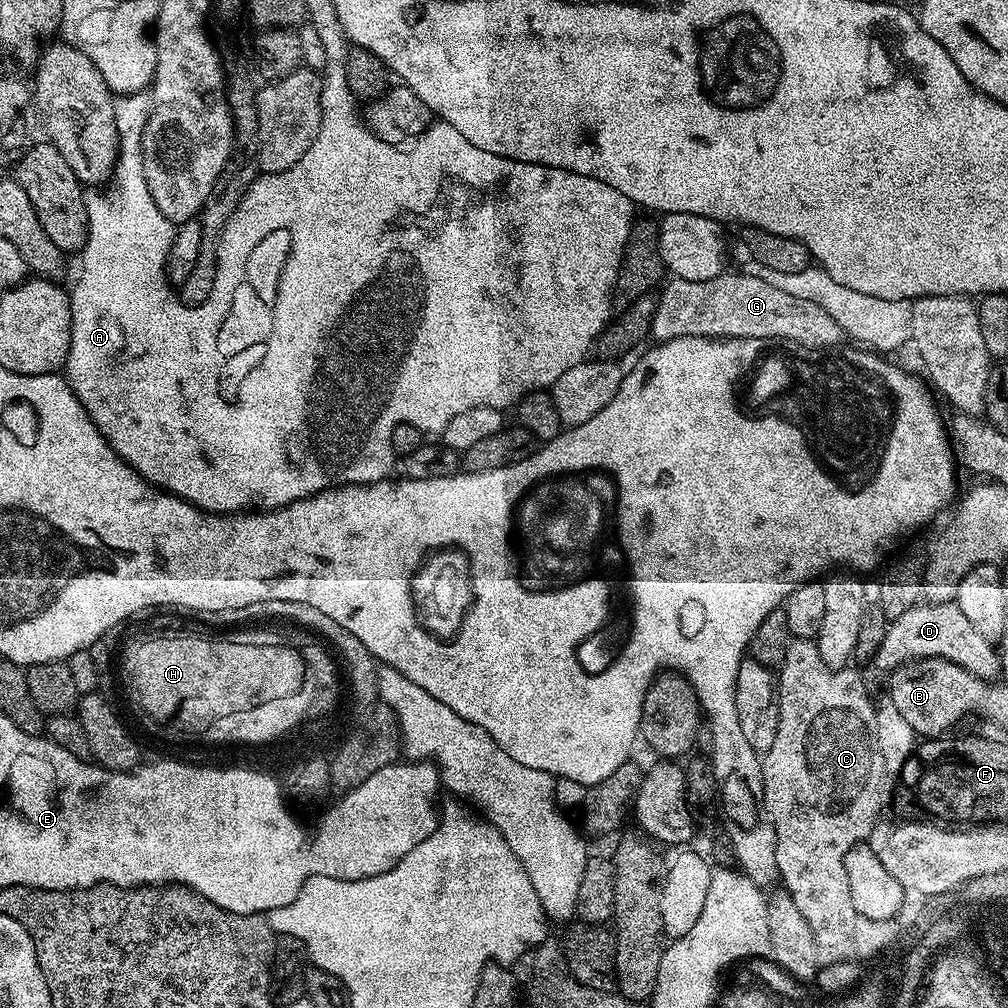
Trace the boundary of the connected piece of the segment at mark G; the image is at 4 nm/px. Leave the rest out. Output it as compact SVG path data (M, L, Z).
M740 270L725 271L723 276L710 278L706 282L669 279L659 289L650 336L656 342L683 336L729 340L762 338L769 342L793 340L808 348L828 348L824 350L835 349L832 347L842 340L838 322L834 322L834 318L830 318L822 306L806 298L794 298L794 294L786 294L786 290L770 286L770 282L762 282L762 278Z

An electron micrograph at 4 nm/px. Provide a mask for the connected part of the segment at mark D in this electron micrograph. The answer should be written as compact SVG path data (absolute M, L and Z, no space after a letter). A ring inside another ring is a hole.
M921 602L915 604L910 610L906 610L906 614L902 614L902 618L891 621L886 630L886 634L882 638L882 642L878 646L874 657L874 663L885 670L893 670L900 664L905 664L911 660L920 659L946 659L958 666L964 667L970 674L976 675L983 680L995 681L996 676L1000 672L1000 656L995 652L993 641L982 638L982 634L978 634L977 628L972 625L966 618L966 614L962 614L962 610L958 610L958 606L954 602Z

